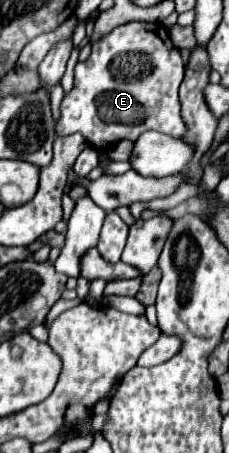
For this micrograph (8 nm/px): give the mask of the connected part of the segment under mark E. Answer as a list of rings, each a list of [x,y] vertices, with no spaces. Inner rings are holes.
[[[142,21],[124,23],[98,43],[92,43],[92,55],[76,65],[74,87],[60,103],[56,135],[82,133],[96,149],[106,149],[122,139],[134,141],[148,129],[170,137],[182,137],[186,131],[178,103],[182,77],[184,63],[166,27],[162,29],[160,23]],[[114,57],[116,75],[112,67]]]

